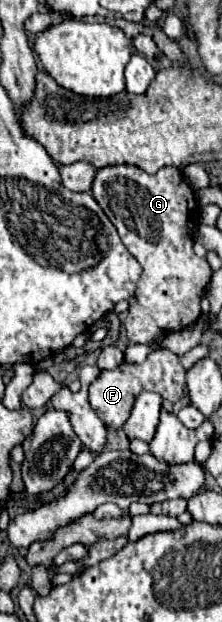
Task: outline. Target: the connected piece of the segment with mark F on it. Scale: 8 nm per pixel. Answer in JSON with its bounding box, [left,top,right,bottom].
[90,348,186,428]

